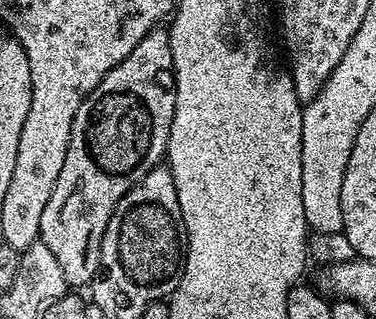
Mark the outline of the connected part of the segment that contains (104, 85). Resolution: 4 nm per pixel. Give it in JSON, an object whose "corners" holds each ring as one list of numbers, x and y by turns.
{"corners":[[158,28,139,40,129,55,103,76,101,83,83,100,79,112,75,112,67,156,59,180,55,180,55,188,51,188,47,208,43,208,43,220,39,220,39,241,47,244,55,260,59,260,59,268,63,268,63,276,70,287,88,287,97,277,101,268,103,232,107,232,107,224,119,200,123,200,123,196,131,192,147,172,162,165,169,148,176,95,169,31]]}

